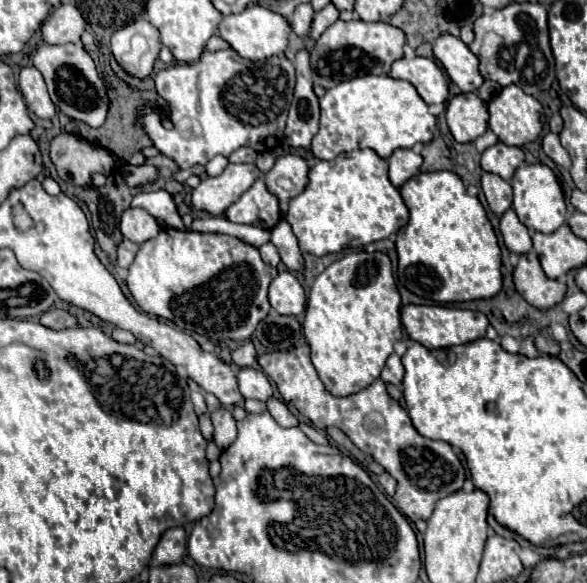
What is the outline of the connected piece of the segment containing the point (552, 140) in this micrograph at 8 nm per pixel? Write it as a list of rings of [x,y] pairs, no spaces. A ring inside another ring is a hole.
[[[547,133],[547,135],[543,137],[543,151],[545,151],[547,157],[551,157],[557,165],[569,169],[569,155],[567,155],[567,151],[563,151],[557,135]]]

